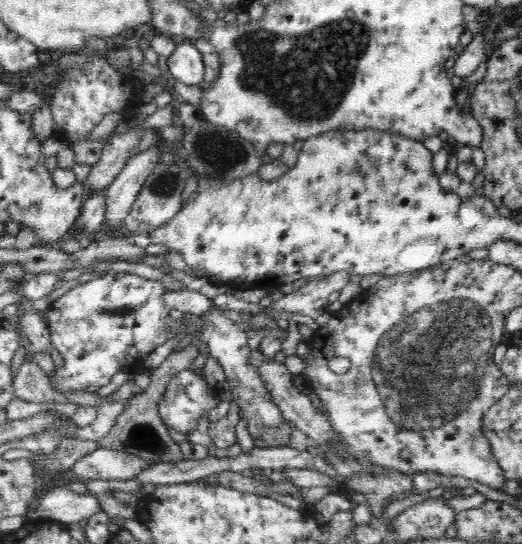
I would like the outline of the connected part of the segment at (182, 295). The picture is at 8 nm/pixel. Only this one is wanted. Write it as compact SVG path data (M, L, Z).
M191 289L184 290L164 290L162 303L166 311L180 310L183 313L190 313L200 317L208 311L215 301L204 296L203 292L194 292Z

